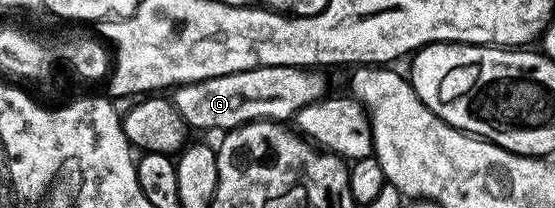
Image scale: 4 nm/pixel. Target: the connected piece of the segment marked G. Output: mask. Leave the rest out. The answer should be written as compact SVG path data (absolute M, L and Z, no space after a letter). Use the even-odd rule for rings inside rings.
M258 65L252 71L236 71L232 75L220 75L212 79L204 79L196 83L177 86L173 90L172 100L176 111L191 130L194 129L218 129L225 131L235 129L249 121L280 121L289 122L308 103L316 103L327 96L325 72L317 68L301 69L300 67L268 67Z

